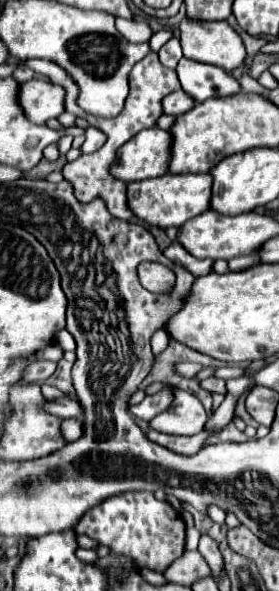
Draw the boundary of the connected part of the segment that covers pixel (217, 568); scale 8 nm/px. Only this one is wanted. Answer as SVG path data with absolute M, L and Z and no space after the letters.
M201 535L199 539L199 553L205 557L205 561L209 563L211 567L211 575L221 575L223 573L223 557L219 553L219 547L217 543L207 537L207 535Z

